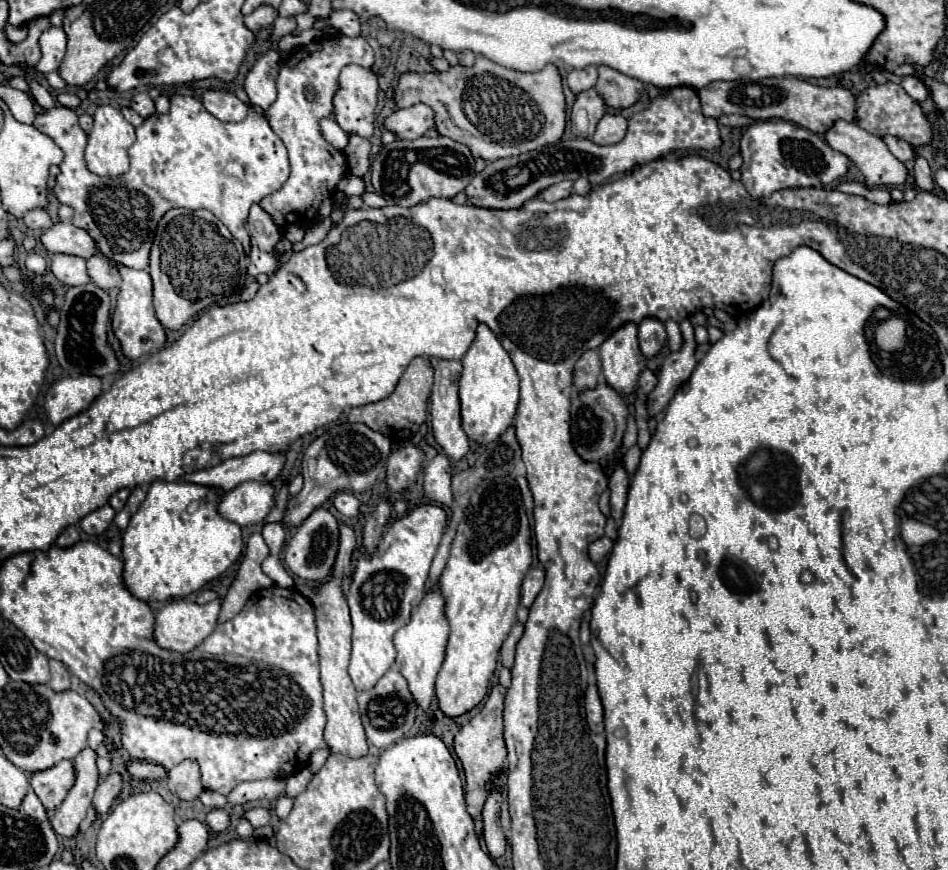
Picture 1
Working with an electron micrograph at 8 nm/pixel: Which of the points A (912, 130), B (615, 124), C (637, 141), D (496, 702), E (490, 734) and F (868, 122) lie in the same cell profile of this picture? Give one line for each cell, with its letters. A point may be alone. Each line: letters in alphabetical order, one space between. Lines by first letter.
A F
B
C
D E

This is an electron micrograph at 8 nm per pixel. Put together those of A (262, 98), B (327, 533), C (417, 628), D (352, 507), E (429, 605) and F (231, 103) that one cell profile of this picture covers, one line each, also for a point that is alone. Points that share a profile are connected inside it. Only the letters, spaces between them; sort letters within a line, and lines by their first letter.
A
B
C E
D
F

